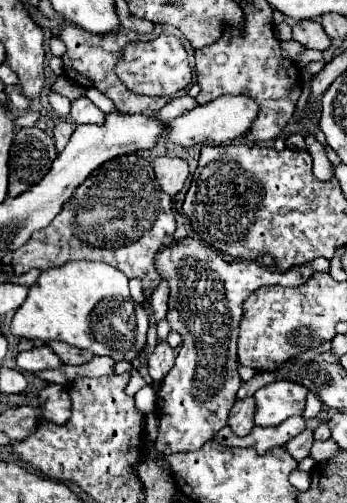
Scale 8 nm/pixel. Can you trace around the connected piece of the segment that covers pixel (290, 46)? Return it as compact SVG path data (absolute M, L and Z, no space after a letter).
M283 41L283 43L281 43L281 51L283 51L285 57L295 59L297 55L301 55L301 53L305 51L305 47L303 47L301 43L297 43L297 41Z

